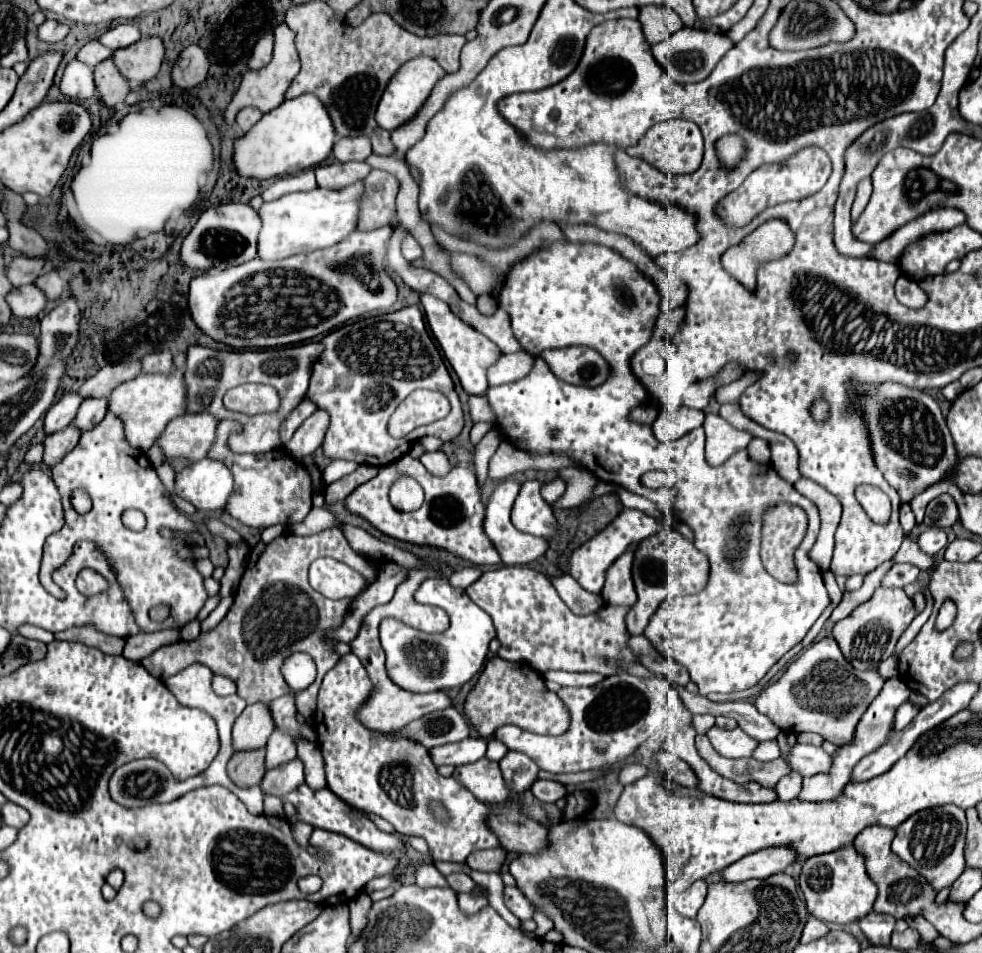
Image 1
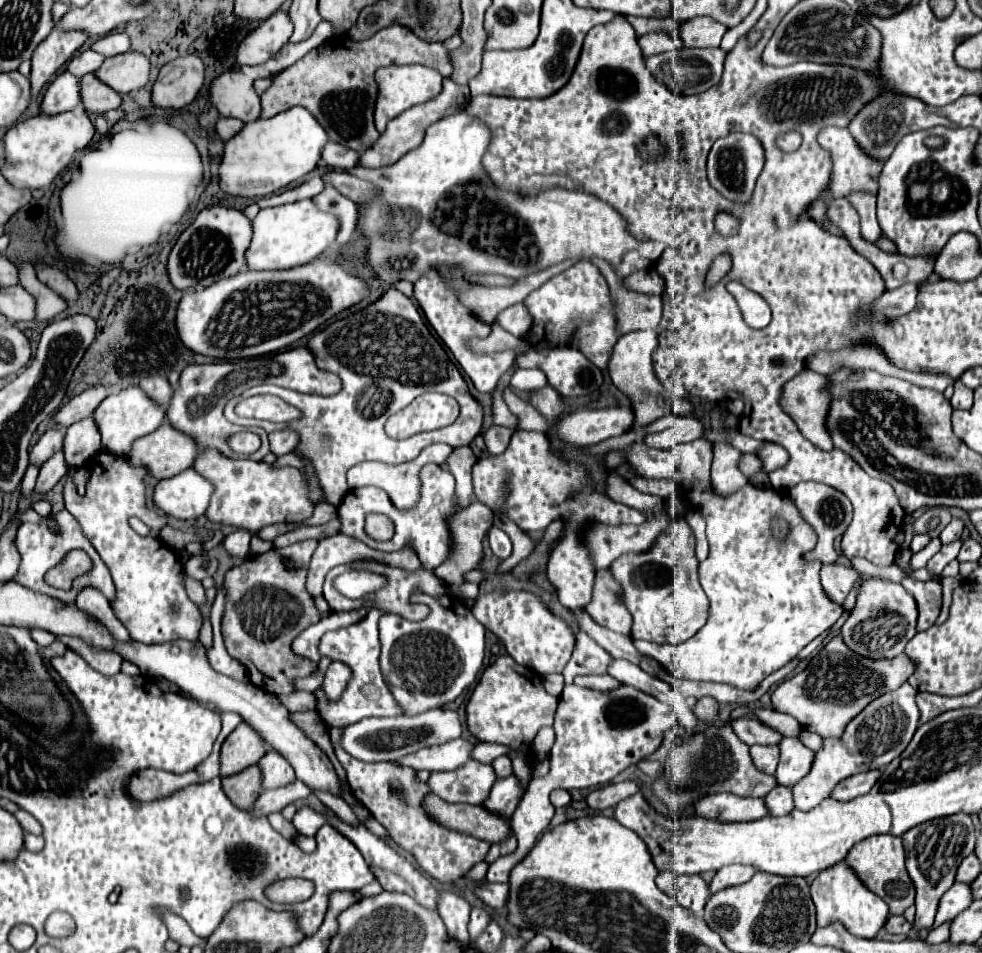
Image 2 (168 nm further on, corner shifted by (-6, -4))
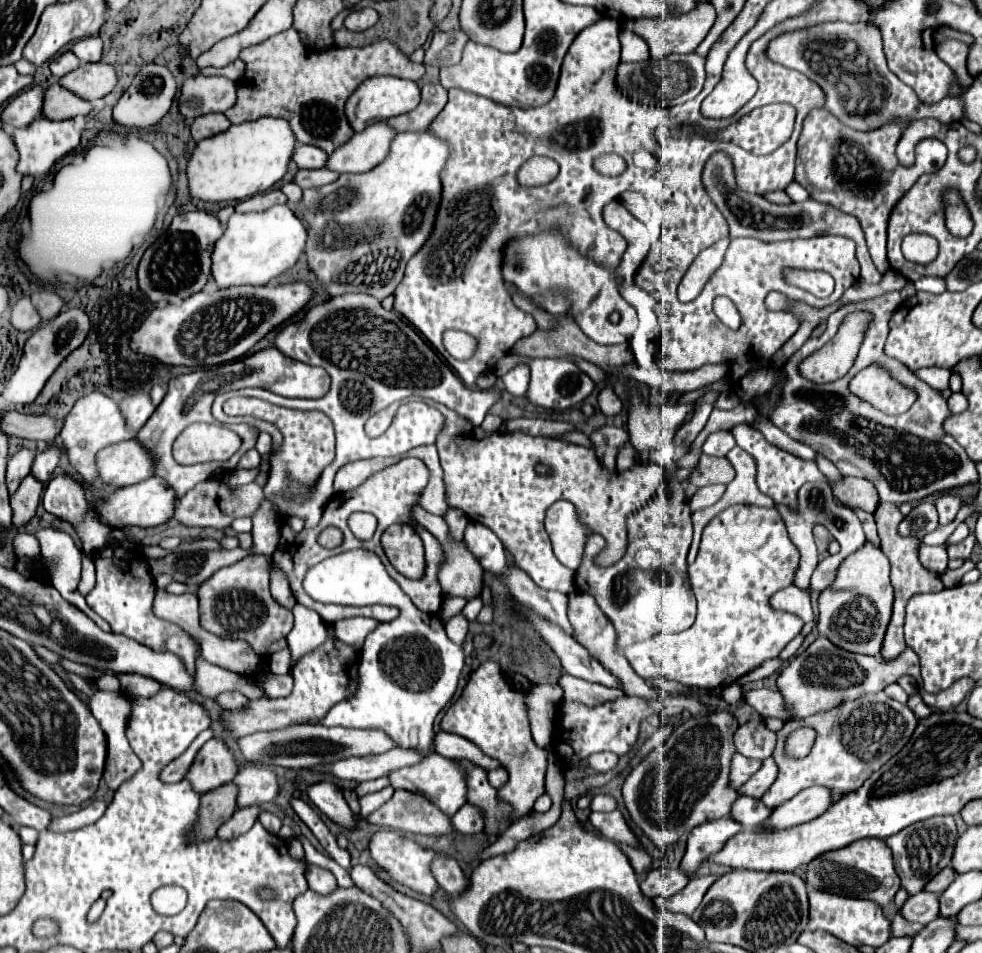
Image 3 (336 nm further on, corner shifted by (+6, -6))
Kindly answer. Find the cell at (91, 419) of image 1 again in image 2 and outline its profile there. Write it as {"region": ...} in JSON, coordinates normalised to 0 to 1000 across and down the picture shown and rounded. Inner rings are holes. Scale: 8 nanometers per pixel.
{"region":[[[88,438],[86,442],[79,442],[67,450],[65,459],[65,477],[69,490],[81,490],[94,477],[102,473],[102,452],[98,450],[96,438]]]}

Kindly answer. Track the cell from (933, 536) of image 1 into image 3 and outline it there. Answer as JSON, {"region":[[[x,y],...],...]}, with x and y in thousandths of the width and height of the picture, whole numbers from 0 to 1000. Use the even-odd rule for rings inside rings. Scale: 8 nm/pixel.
{"region":[[[961,515],[953,524],[953,534],[955,534],[955,540],[957,540],[957,551],[965,551],[978,534],[978,524],[969,515]]]}

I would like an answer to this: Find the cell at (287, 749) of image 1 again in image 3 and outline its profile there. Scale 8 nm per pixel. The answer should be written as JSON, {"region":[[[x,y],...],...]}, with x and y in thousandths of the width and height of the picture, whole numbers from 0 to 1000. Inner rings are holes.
{"region":[[[248,803],[242,813],[238,815],[238,822],[242,826],[242,847],[257,847],[277,841],[285,826],[281,811],[263,803]]]}

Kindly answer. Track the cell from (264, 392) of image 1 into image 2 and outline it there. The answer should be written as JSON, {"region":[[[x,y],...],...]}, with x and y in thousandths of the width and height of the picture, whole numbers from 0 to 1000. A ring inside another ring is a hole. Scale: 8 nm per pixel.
{"region":[[[395,303],[385,318],[373,322],[371,326],[340,337],[326,349],[322,347],[314,356],[314,364],[320,370],[326,387],[342,391],[346,396],[348,408],[342,414],[336,417],[305,414],[301,410],[293,410],[279,404],[263,404],[248,410],[246,414],[257,414],[257,412],[283,414],[291,423],[305,429],[308,438],[295,444],[244,440],[238,433],[238,427],[244,421],[244,417],[232,421],[228,435],[234,444],[248,448],[261,446],[271,450],[273,454],[277,450],[289,450],[289,448],[301,450],[305,454],[305,465],[301,473],[310,475],[310,480],[320,486],[322,498],[326,503],[334,528],[344,530],[350,524],[354,515],[352,494],[369,484],[387,484],[399,488],[413,486],[426,480],[426,475],[432,469],[436,469],[436,463],[454,465],[458,469],[470,469],[479,467],[481,461],[487,456],[491,446],[491,427],[479,414],[473,396],[468,393],[466,385],[460,381],[456,370],[452,368],[450,360],[438,349],[422,316],[409,310],[407,305]],[[434,410],[446,410],[466,421],[468,438],[462,442],[462,448],[436,452],[434,454],[436,463],[428,463],[428,459],[424,456],[409,463],[397,461],[391,454],[393,440],[401,435],[401,431],[411,429],[413,423],[420,423],[420,419],[424,419]]]}

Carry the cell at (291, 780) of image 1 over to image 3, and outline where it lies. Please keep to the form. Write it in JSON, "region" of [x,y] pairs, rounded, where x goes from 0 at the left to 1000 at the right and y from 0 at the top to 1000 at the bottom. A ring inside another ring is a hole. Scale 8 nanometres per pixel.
{"region":[[[248,847],[248,849],[242,849],[242,851],[222,870],[220,878],[222,878],[222,880],[228,880],[228,882],[244,878],[246,874],[251,874],[251,872],[261,864],[263,853],[265,853],[263,847]]]}

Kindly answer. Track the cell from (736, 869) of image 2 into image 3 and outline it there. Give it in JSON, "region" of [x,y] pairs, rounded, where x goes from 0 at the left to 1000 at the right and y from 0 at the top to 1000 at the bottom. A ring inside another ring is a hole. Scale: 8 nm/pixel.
{"region":[[[715,918],[715,920],[707,920],[701,924],[701,929],[697,931],[697,935],[684,939],[684,943],[672,943],[666,941],[664,945],[668,948],[670,954],[674,956],[684,956],[684,958],[699,958],[705,960],[707,954],[713,950],[717,937],[721,935],[721,931],[729,924],[727,918]]]}

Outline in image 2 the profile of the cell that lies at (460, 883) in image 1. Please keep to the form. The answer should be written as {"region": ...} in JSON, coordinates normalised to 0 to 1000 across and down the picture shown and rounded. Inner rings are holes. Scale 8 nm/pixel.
{"region":[[[485,906],[485,908],[473,918],[473,922],[475,922],[475,924],[481,924],[481,927],[491,927],[491,922],[495,920],[495,912],[497,912],[495,906]]]}

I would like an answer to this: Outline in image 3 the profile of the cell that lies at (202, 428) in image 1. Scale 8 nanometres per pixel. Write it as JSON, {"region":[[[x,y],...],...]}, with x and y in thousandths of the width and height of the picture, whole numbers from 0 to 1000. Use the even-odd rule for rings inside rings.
{"region":[[[130,461],[100,473],[98,492],[106,509],[128,511],[155,501],[157,484],[138,461]]]}

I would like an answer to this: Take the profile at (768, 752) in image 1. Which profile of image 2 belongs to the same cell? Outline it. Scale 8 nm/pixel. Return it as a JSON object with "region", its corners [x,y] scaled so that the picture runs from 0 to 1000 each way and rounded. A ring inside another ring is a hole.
{"region":[[[766,782],[764,792],[768,796],[768,803],[778,811],[788,811],[792,803],[792,782]]]}

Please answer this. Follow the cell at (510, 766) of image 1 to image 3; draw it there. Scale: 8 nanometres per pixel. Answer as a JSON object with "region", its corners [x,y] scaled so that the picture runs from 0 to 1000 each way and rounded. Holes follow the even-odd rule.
{"region":[[[473,845],[462,857],[460,857],[460,868],[466,874],[473,876],[481,876],[481,874],[489,874],[493,870],[493,857],[491,851],[483,845]]]}

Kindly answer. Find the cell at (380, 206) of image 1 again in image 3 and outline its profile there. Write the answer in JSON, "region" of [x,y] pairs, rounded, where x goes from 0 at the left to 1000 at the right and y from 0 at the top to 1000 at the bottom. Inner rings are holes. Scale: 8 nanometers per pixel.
{"region":[[[305,177],[297,190],[308,198],[314,198],[314,196],[328,196],[332,192],[338,192],[342,186],[344,184],[336,177]]]}

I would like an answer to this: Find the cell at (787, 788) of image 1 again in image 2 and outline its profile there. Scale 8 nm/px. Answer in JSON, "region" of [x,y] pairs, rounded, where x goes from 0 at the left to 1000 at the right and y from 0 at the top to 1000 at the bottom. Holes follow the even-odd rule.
{"region":[[[792,824],[786,828],[786,832],[782,832],[778,836],[780,847],[784,851],[784,855],[798,855],[804,853],[809,849],[807,845],[807,828],[800,824]]]}

